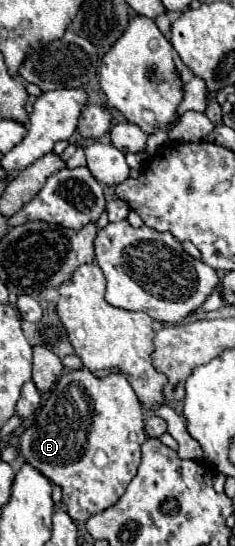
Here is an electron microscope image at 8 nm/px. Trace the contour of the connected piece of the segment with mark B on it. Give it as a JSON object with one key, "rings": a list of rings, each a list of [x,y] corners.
{"rings":[[[83,367],[77,371],[67,371],[57,381],[47,403],[37,413],[35,423],[21,435],[17,451],[25,463],[33,465],[43,477],[61,487],[69,517],[73,521],[87,521],[91,515],[115,505],[135,477],[141,461],[141,445],[147,439],[143,421],[145,413],[133,387],[123,375],[111,373],[105,379],[97,379],[89,369]]]}

